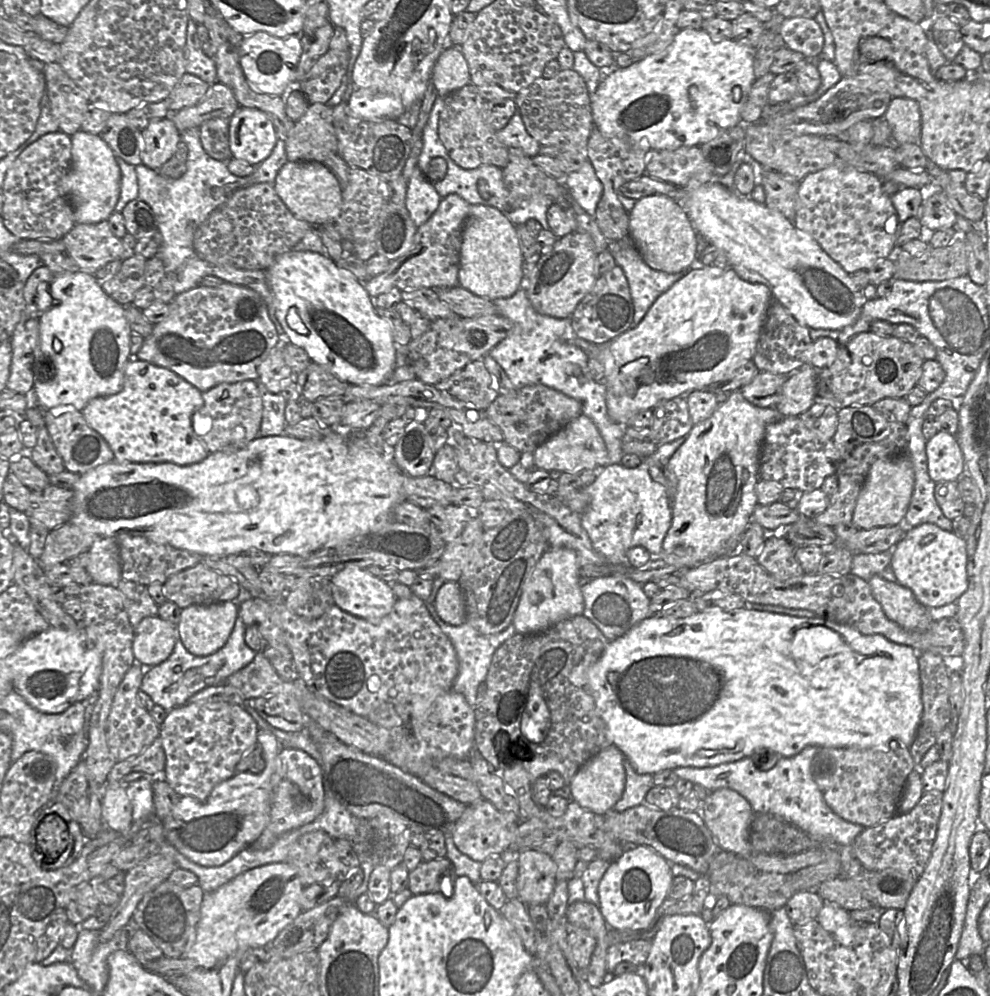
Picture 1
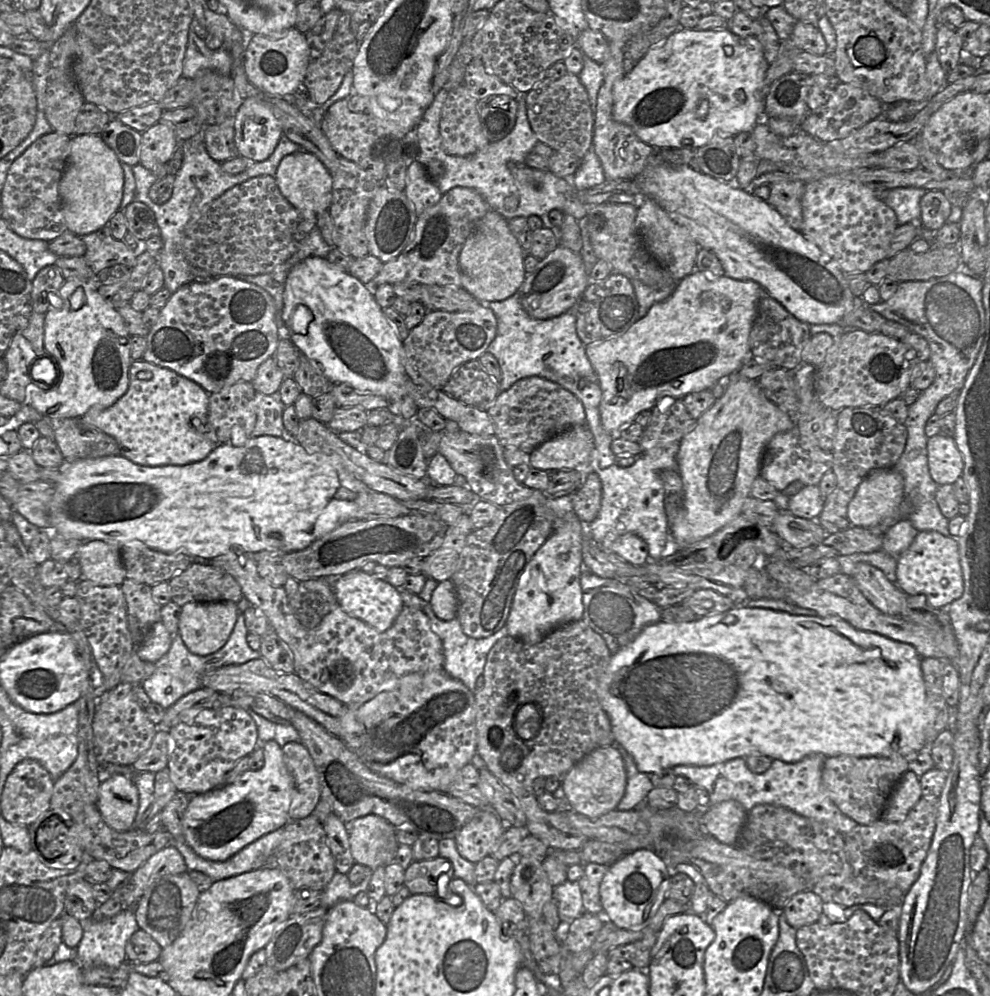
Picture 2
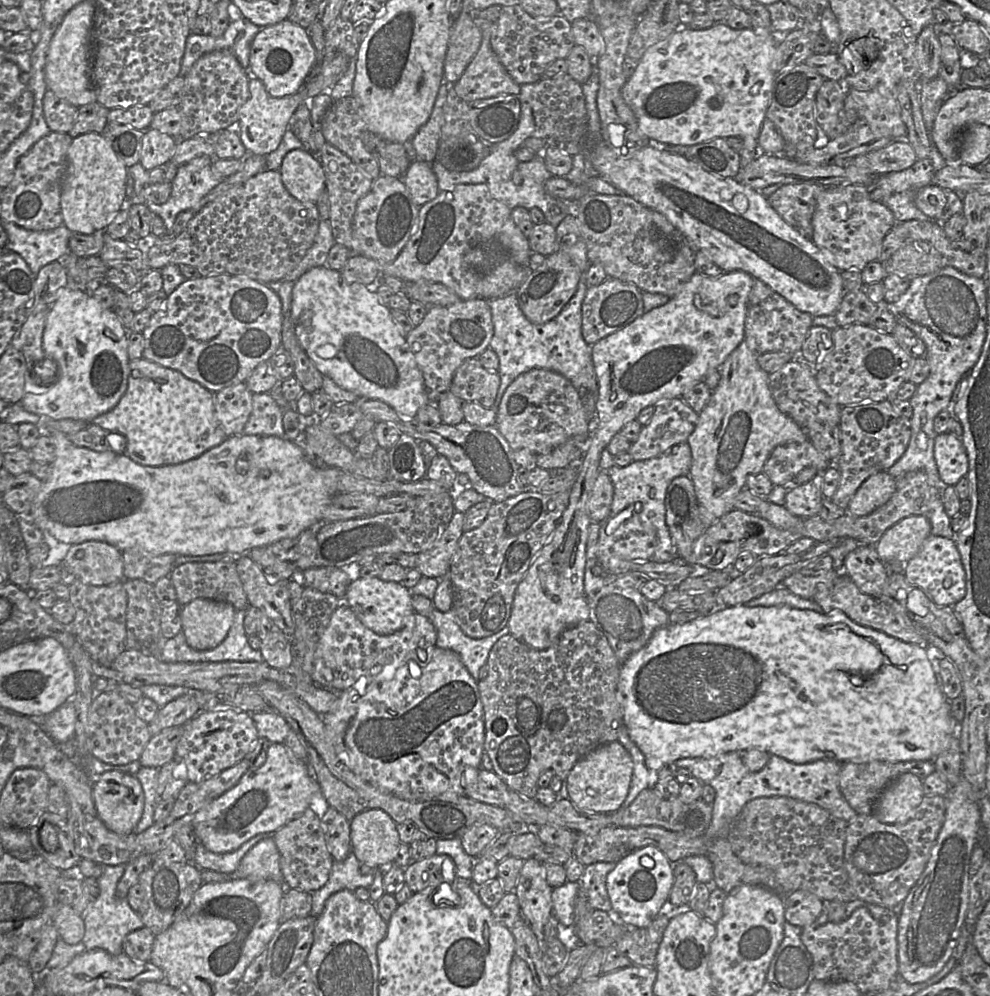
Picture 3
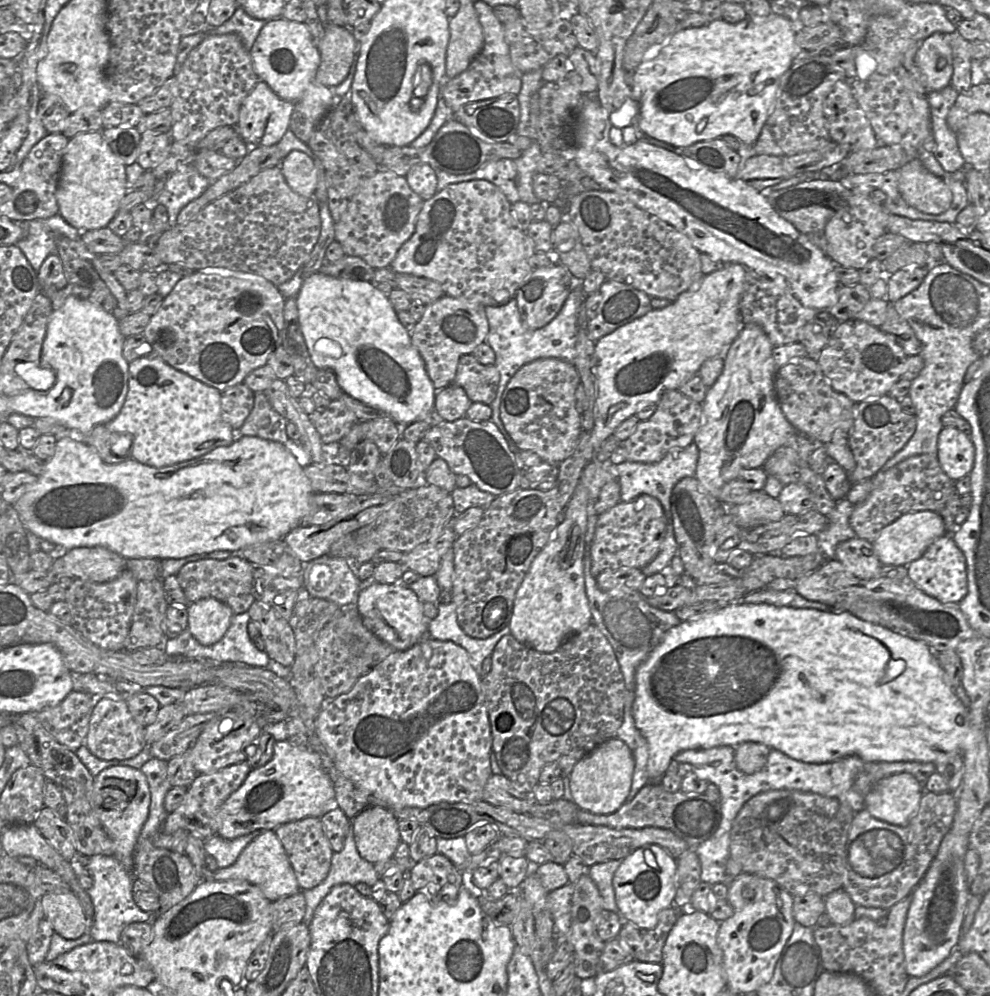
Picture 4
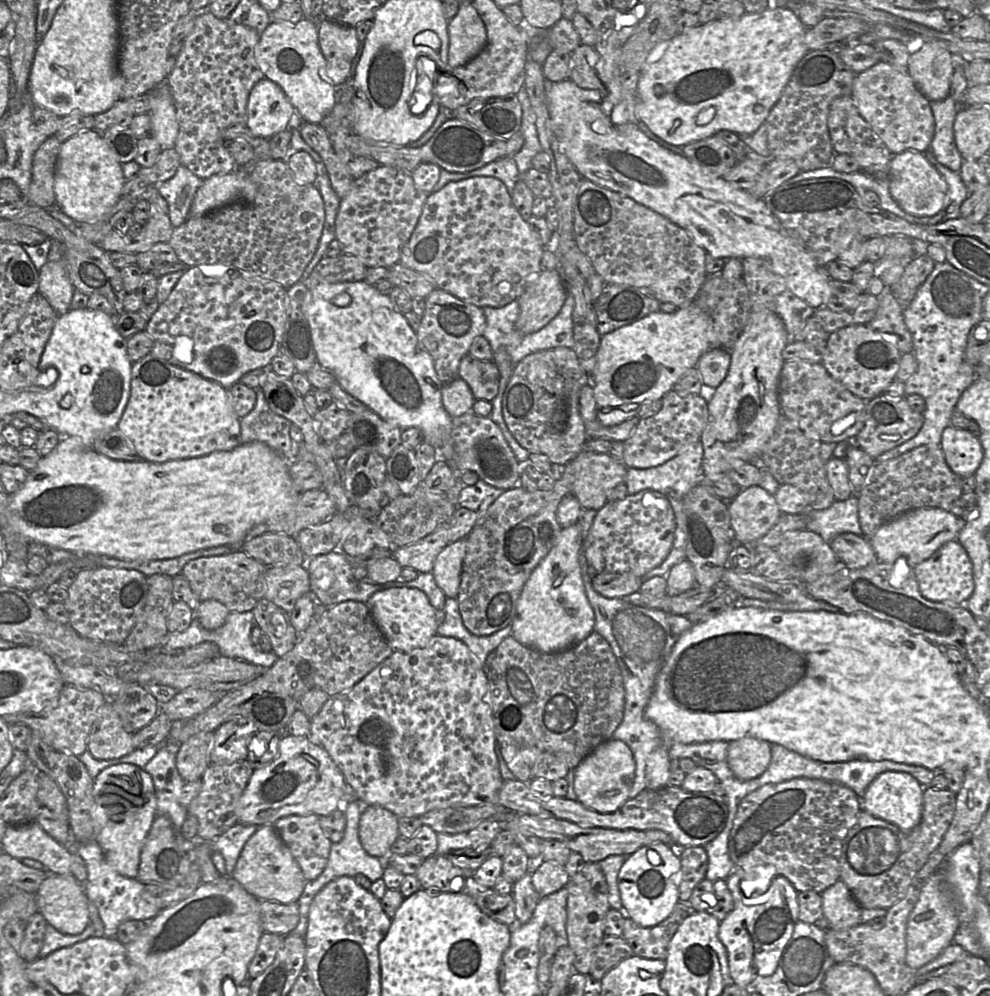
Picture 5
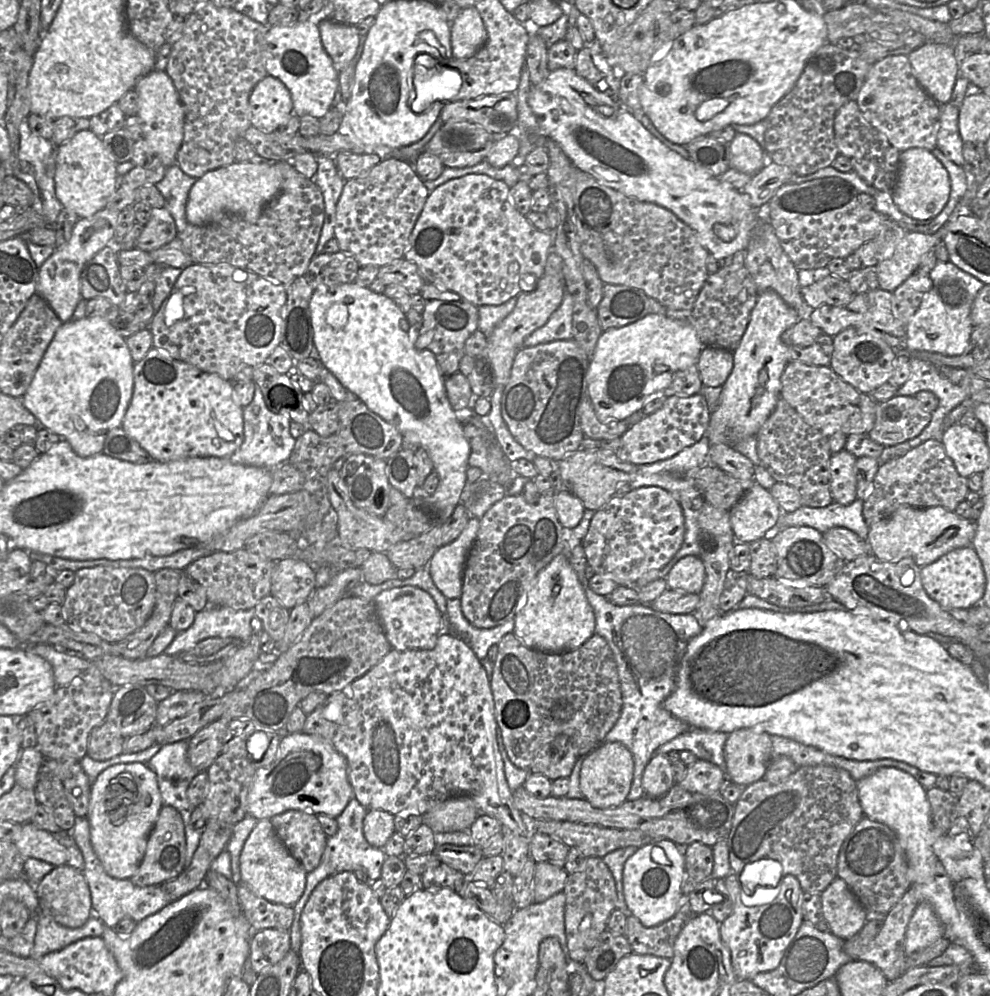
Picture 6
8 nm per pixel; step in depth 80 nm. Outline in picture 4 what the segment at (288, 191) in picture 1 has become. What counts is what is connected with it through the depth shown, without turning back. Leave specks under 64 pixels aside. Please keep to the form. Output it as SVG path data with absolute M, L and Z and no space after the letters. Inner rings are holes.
M293 150L280 163L282 174L289 187L304 197L314 195L318 183L318 169L306 153Z

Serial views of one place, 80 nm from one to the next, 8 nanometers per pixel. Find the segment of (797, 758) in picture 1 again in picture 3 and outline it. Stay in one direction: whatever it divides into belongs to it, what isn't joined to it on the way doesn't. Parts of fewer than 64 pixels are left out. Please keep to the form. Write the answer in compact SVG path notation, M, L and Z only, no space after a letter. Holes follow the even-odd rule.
M734 751L708 758L681 758L673 763L678 768L686 768L692 777L715 790L712 821L703 835L707 839L727 838L732 823L744 806L760 797L782 796L816 804L848 823L857 815L840 791L839 775L842 763L834 759L793 763L780 756L771 755L765 767L758 772L750 771L744 764L741 753Z

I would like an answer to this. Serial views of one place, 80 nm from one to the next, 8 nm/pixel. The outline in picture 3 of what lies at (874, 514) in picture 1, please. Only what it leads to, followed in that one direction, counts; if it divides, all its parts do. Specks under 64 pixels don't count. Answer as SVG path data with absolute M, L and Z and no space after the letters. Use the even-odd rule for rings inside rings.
M887 471L868 477L857 489L848 504L848 513L862 517L884 505L896 490L896 480Z

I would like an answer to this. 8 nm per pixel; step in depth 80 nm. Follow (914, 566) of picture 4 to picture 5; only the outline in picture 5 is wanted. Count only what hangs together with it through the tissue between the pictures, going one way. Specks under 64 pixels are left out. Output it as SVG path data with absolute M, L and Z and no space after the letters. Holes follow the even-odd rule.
M957 540L943 544L929 558L918 563L913 571L920 592L932 601L965 605L974 591L973 564L967 551Z

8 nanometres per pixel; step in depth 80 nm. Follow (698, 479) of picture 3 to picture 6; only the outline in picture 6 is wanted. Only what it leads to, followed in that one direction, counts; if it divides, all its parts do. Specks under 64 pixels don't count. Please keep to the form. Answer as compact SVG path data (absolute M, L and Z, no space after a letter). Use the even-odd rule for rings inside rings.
M774 290L762 292L751 312L749 324L733 351L734 366L722 386L716 408L711 411L706 431L710 446L720 443L734 445L750 436L757 436L761 426L774 411L781 393L781 375L789 361L788 332L800 320Z

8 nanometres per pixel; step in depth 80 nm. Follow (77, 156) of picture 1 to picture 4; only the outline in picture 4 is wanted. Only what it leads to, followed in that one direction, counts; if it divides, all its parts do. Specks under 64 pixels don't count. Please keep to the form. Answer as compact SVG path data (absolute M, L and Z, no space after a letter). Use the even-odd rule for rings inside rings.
M101 132L79 133L69 139L63 154L62 167L56 189L59 214L68 224L80 232L107 227L118 214L119 205L127 193L126 166L113 153Z

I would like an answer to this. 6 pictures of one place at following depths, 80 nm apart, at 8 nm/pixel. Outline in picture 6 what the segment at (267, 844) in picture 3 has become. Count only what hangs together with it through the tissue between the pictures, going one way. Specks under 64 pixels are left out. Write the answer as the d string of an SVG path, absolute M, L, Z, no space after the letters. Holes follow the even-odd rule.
M270 819L258 820L240 856L240 881L255 895L270 902L293 907L302 896L307 872L282 843Z

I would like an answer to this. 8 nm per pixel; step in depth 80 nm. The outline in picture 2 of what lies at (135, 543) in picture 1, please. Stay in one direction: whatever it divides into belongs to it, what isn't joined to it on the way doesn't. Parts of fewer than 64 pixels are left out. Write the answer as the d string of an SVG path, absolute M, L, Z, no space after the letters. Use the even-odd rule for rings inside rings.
M139 540L124 543L120 551L126 578L149 586L168 582L194 563L194 557L188 554L153 550Z

